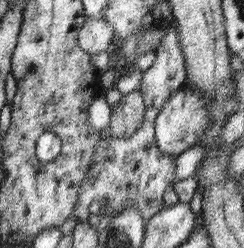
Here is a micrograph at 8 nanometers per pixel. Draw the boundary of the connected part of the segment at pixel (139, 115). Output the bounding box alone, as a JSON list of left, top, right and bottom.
[108,90,144,137]

